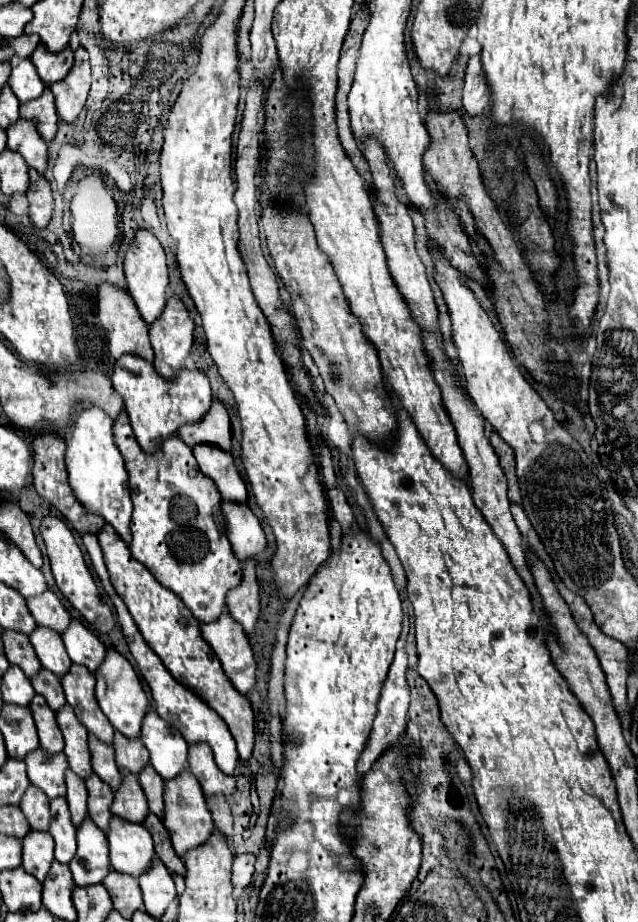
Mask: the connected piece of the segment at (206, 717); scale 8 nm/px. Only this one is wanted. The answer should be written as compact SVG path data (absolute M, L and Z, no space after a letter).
M86 534L86 536L82 536L82 542L84 542L86 552L88 552L90 560L92 560L94 572L98 574L98 578L100 578L100 582L102 582L106 594L110 596L110 600L112 600L112 604L114 604L114 608L116 608L118 622L120 622L120 626L122 626L122 634L124 634L126 644L128 644L128 648L130 648L130 652L132 652L132 658L136 660L136 664L138 664L138 668L140 668L140 672L142 672L142 676L144 676L144 680L146 680L148 686L150 686L150 692L152 692L152 698L154 698L158 716L160 716L162 720L166 720L170 726L178 728L178 730L182 732L182 736L186 738L188 744L208 742L210 748L212 748L212 752L214 752L214 760L216 760L216 764L220 766L220 770L226 772L226 774L234 774L234 768L236 768L236 762L238 762L238 752L236 752L236 742L234 742L234 738L232 738L232 734L230 734L226 722L224 722L198 694L194 694L190 688L182 686L182 684L164 668L162 660L154 654L154 650L146 644L146 640L142 638L140 630L136 628L136 624L134 624L134 620L132 620L132 616L130 616L126 604L122 602L122 598L114 592L114 588L112 588L112 584L110 584L108 570L106 570L104 558L102 558L102 550L100 550L98 538L96 538L94 534Z

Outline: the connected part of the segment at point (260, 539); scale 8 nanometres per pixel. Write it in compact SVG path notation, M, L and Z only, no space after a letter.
M222 502L222 514L226 520L226 534L240 562L256 556L266 548L264 530L250 508L234 506L234 502Z

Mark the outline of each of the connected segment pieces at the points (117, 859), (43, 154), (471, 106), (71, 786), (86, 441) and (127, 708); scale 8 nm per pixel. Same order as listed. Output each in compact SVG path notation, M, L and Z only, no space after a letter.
M124 818L110 820L108 830L110 842L110 864L116 872L138 878L154 856L154 844L150 832L142 824L126 822Z
M20 118L20 122L8 126L6 132L8 132L8 148L20 152L26 164L42 174L48 166L48 152L46 152L48 144L42 142L42 136L38 134L38 130L34 130L32 122Z
M474 54L468 62L466 80L464 80L464 110L468 114L482 114L490 104L490 90L486 86L486 76L482 74L480 54Z
M70 768L66 770L66 786L68 786L66 800L68 800L70 812L72 812L72 824L78 828L78 826L80 826L80 822L84 820L84 816L88 814L88 808L86 808L88 792L86 792L84 780L82 780L82 778L78 778Z
M88 408L76 416L66 446L66 468L68 468L70 486L78 496L78 500L88 510L100 514L104 522L112 524L112 528L120 534L124 542L130 542L128 524L132 516L132 500L128 490L128 474L124 468L122 454L114 444L112 418L104 410Z
M106 650L106 658L102 662L102 666L94 672L96 676L96 700L102 708L102 712L106 714L106 718L110 720L110 724L122 732L128 738L138 738L140 736L140 726L142 726L142 718L148 712L148 696L142 690L142 684L132 668L132 664L118 654L116 650Z

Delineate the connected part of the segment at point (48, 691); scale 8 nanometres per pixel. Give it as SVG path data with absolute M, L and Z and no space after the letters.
M40 668L38 674L32 678L32 686L38 694L42 694L52 710L58 710L60 706L66 704L64 700L64 690L60 686L60 678L56 674L50 674L46 668Z

